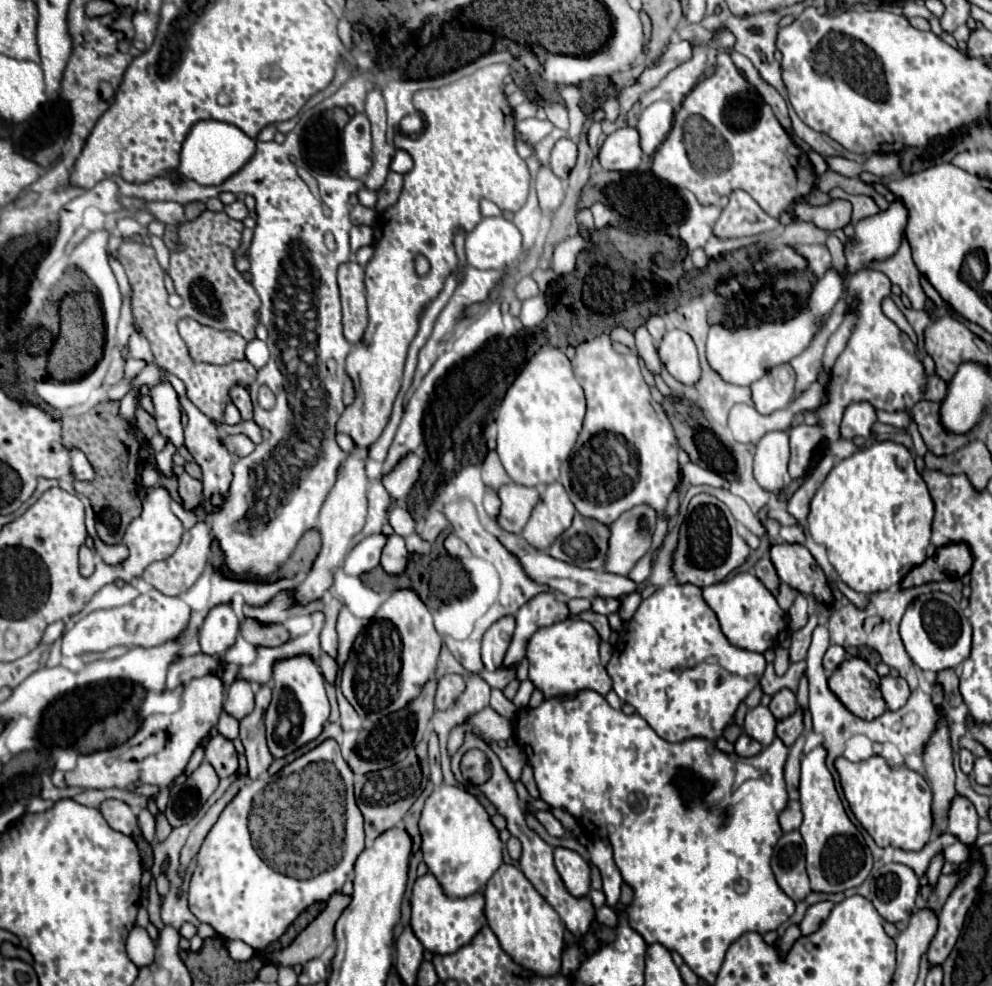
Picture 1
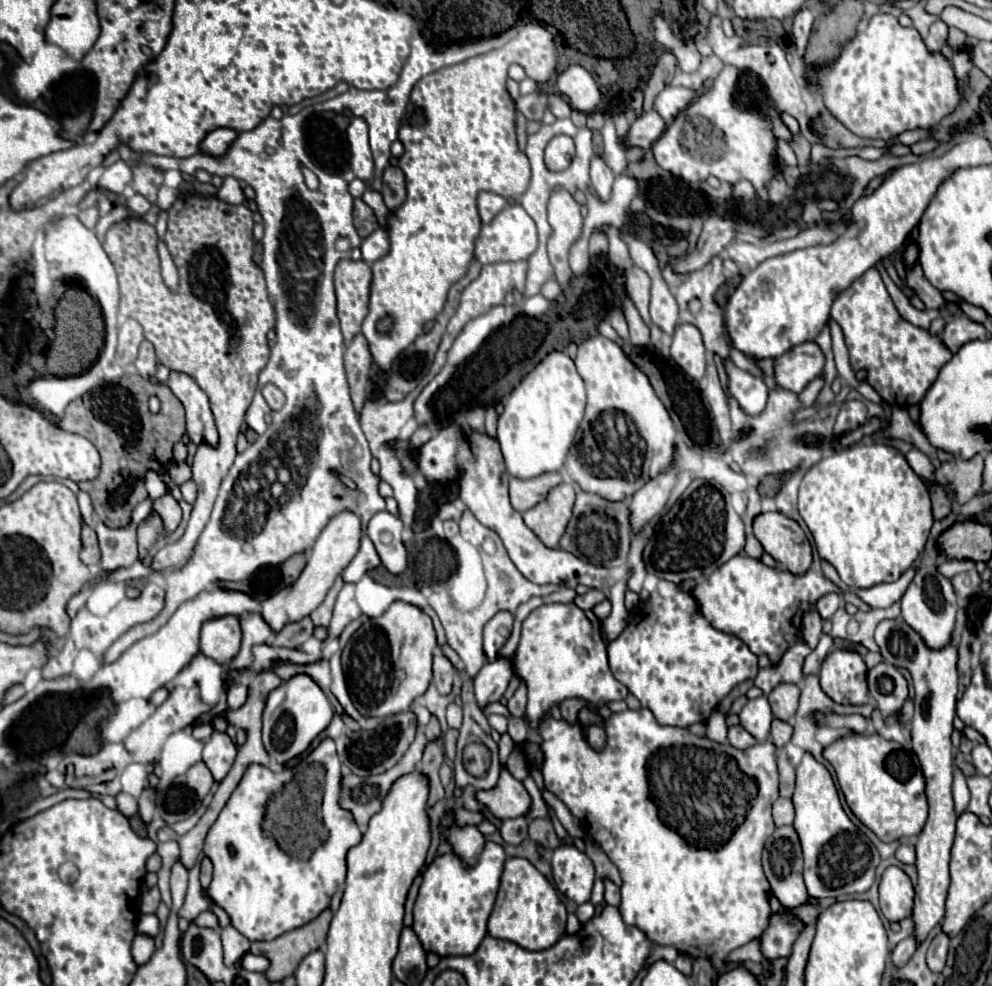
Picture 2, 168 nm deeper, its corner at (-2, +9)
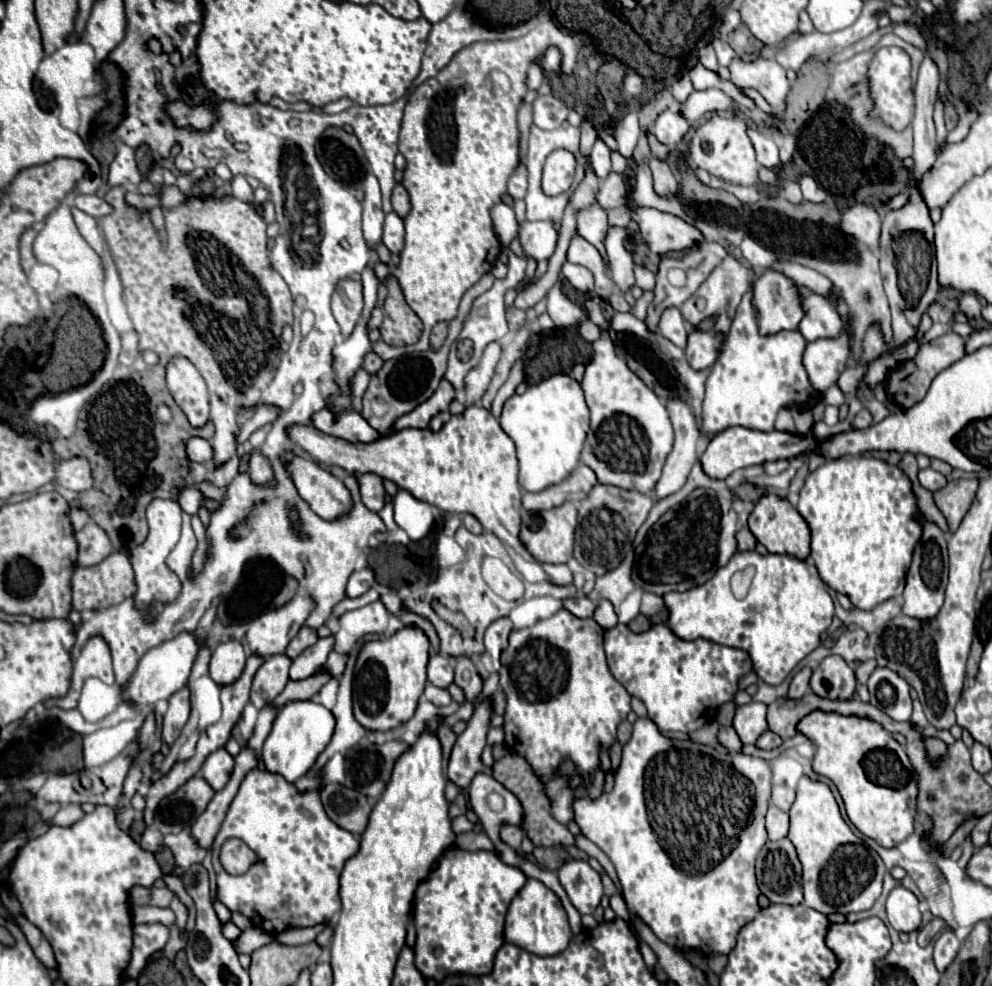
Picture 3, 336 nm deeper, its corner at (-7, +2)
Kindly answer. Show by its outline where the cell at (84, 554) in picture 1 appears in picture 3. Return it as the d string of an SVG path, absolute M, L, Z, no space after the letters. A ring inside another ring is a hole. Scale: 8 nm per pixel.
M89 521L81 531L77 531L75 539L79 543L77 565L91 567L113 553L113 545L107 533L103 533L103 529L99 529L99 525L95 525L93 521Z

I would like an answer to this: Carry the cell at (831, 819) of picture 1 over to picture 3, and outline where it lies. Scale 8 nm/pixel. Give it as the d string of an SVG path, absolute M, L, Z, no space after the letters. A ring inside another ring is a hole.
M801 777L797 799L789 811L791 829L789 839L795 845L803 865L805 905L819 913L851 913L869 909L881 895L883 875L877 875L875 865L867 865L867 847L849 829L841 817L839 805L823 781Z

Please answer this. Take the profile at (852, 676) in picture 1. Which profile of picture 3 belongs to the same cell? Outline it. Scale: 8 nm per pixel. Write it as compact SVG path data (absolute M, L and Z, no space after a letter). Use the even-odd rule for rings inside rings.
M837 655L825 657L813 671L811 689L825 699L853 699L857 691L857 677L851 665Z

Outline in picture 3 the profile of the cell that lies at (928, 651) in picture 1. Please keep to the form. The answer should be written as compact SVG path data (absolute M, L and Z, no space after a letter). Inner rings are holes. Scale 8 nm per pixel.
M923 519L923 537L919 545L915 547L913 553L913 563L907 573L907 585L903 591L903 613L907 617L931 621L937 617L939 609L943 607L945 601L945 587L947 587L947 571L949 571L949 561L947 561L947 543L945 543L945 533L935 525Z

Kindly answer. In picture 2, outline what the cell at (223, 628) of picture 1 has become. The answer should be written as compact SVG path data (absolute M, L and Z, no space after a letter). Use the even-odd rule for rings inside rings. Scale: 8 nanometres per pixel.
M234 616L210 620L202 626L200 652L218 664L230 662L240 650L240 622Z

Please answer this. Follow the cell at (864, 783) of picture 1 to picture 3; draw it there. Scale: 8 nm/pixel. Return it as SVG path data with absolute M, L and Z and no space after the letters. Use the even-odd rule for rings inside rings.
M823 711L809 713L797 725L797 729L817 745L817 753L813 757L813 769L829 777L837 785L845 803L847 817L863 835L871 837L883 847L895 847L915 833L915 821L917 821L915 769L905 749L893 739L889 731L885 731L879 723L873 723L863 717L855 717L855 715L843 717L837 713L823 713ZM875 749L897 753L897 759L899 759L897 787L883 787L873 783L867 777L867 773L875 773L875 769L871 769L871 761L863 761L863 759L867 753ZM863 767L865 767L865 773L863 773Z

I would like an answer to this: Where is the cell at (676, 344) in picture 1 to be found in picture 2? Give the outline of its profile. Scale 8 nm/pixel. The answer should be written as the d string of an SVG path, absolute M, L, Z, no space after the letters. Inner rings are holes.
M680 324L672 336L670 356L686 374L700 380L706 372L706 350L700 330L692 324Z

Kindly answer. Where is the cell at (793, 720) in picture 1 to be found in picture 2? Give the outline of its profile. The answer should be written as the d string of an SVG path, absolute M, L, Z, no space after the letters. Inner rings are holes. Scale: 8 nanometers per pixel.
M772 720L772 730L770 730L770 742L780 748L784 746L786 742L790 742L792 738L792 726L788 722L782 722L782 720Z

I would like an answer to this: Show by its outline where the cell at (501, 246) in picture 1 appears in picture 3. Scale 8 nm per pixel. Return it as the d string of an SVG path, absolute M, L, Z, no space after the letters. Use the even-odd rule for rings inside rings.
M523 221L519 223L517 239L527 259L543 261L549 259L555 251L557 231L549 221Z

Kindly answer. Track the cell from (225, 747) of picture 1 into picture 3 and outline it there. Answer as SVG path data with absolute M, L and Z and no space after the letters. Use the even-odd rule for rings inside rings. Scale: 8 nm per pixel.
M217 749L203 763L203 777L215 791L227 785L231 771L233 771L233 757L227 753L227 749Z

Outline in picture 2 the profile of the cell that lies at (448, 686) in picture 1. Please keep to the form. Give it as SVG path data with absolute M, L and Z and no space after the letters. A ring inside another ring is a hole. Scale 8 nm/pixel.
M434 652L434 664L432 664L432 682L438 688L440 694L450 694L452 690L452 682L454 682L454 674L456 668L452 666L452 662L442 654L442 652Z

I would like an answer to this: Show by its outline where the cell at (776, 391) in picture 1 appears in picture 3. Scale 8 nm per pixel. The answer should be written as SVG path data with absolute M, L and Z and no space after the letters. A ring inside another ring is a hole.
M845 333L837 339L819 339L807 343L803 353L803 367L815 391L823 393L837 381L839 373L845 369L847 355L849 341Z

